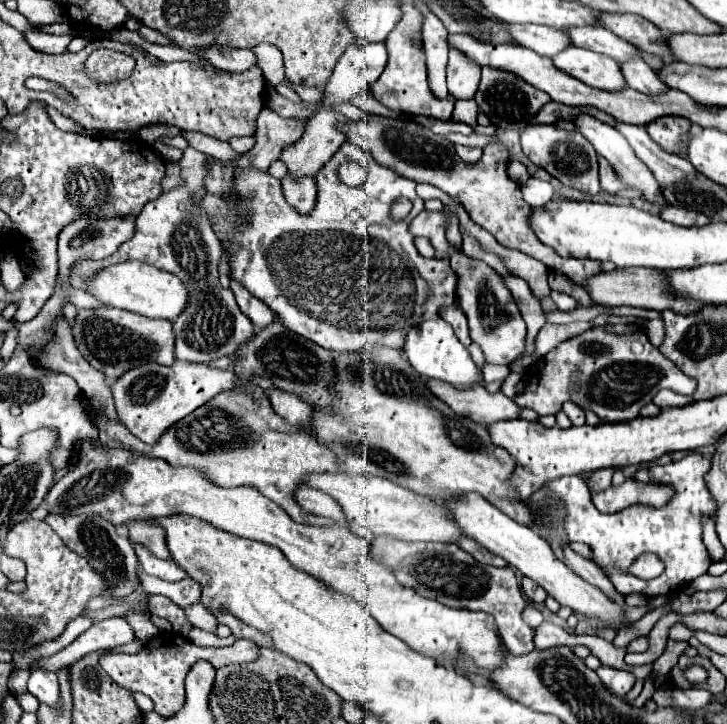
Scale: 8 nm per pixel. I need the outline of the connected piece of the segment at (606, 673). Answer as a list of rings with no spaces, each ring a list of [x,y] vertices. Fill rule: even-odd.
[[[600,666],[596,670],[598,678],[602,680],[604,688],[614,694],[614,696],[624,696],[636,682],[636,678],[630,672],[624,670],[616,670],[616,668],[608,668],[608,666]]]

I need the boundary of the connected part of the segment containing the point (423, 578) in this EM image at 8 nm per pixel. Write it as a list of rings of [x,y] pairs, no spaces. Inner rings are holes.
[[[376,536],[372,540],[372,550],[374,556],[382,556],[382,564],[386,564],[394,572],[396,580],[402,586],[414,588],[420,596],[438,600],[440,604],[446,604],[450,608],[500,610],[500,604],[508,602],[508,616],[494,616],[504,648],[514,656],[522,656],[534,650],[534,628],[530,628],[522,620],[522,612],[528,606],[528,600],[522,596],[522,590],[510,566],[494,568],[480,564],[456,544],[404,542],[394,540],[392,536]]]

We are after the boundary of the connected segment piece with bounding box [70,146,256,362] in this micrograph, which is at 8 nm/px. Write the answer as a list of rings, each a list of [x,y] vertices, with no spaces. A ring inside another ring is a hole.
[[[186,148],[180,160],[184,188],[176,188],[172,192],[162,194],[144,206],[144,210],[136,218],[136,232],[132,240],[124,242],[116,254],[106,260],[78,260],[74,268],[70,268],[70,284],[82,286],[82,278],[98,272],[100,268],[120,264],[126,260],[140,260],[162,268],[166,272],[174,272],[190,292],[190,300],[194,300],[194,314],[182,314],[174,320],[174,354],[178,360],[188,362],[212,362],[216,358],[234,354],[242,342],[254,338],[254,326],[240,312],[232,290],[224,290],[218,282],[218,262],[222,256],[222,244],[210,228],[206,214],[190,202],[190,196],[204,186],[208,156]]]

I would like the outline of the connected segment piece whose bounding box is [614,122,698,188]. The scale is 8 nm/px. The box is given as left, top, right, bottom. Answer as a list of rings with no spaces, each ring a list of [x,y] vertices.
[[[616,122],[614,128],[618,128],[622,136],[626,136],[636,156],[650,168],[650,172],[654,172],[654,178],[660,182],[662,188],[668,188],[670,184],[680,184],[682,180],[690,180],[698,176],[698,170],[694,170],[694,166],[686,158],[680,158],[662,150],[648,136],[646,128],[638,128],[624,122]]]

